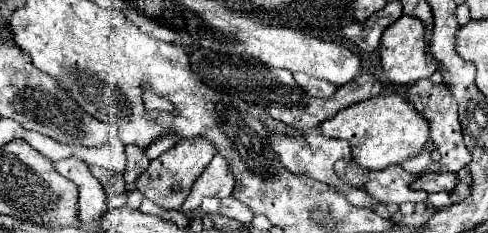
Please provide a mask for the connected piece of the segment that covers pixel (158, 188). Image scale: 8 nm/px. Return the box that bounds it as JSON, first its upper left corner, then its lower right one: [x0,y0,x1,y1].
[137,138,217,210]

